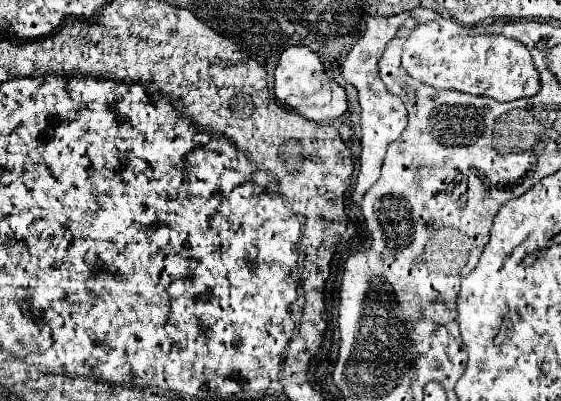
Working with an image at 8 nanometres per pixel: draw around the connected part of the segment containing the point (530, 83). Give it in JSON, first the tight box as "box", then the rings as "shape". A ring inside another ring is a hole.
{"box":[430,35,539,101],"shape":[[[477,35],[477,37],[455,37],[451,45],[457,45],[457,47],[449,49],[447,53],[443,51],[441,55],[445,55],[445,59],[439,65],[435,63],[435,67],[431,69],[433,83],[430,86],[437,89],[463,91],[471,95],[485,95],[485,97],[493,97],[495,101],[513,101],[521,97],[533,97],[539,91],[539,75],[523,43],[515,39],[507,39],[503,35]]]}

